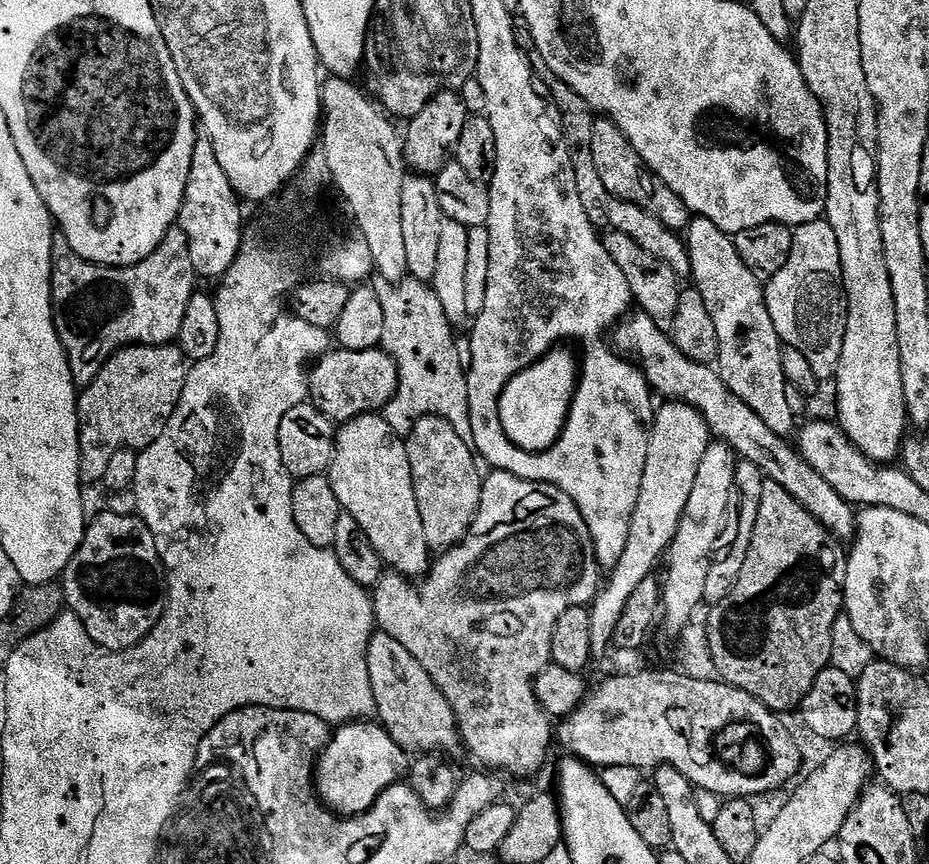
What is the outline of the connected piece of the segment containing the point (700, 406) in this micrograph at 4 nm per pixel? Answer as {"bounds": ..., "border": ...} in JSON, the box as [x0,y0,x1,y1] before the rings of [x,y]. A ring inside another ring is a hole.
{"bounds":[610,310,858,542],"border":[[[639,310],[625,315],[615,325],[610,340],[615,351],[627,354],[635,361],[640,371],[648,379],[649,388],[655,390],[659,395],[661,392],[669,401],[689,404],[697,408],[708,424],[709,433],[717,441],[731,445],[740,460],[749,460],[758,465],[764,471],[767,479],[778,482],[778,486],[782,486],[782,490],[786,490],[786,494],[790,494],[790,498],[794,498],[808,513],[814,518],[818,518],[818,522],[822,522],[822,526],[826,526],[826,530],[831,532],[837,540],[848,542],[855,537],[858,531],[857,509],[848,504],[846,498],[842,498],[842,494],[838,494],[838,490],[834,490],[834,486],[830,486],[830,482],[826,482],[826,478],[822,478],[822,474],[818,474],[818,470],[814,470],[814,466],[810,466],[810,462],[803,460],[799,451],[793,445],[792,448],[788,445],[789,441],[785,437],[774,434],[774,430],[770,430],[770,426],[766,426],[766,422],[762,422],[762,418],[758,418],[758,414],[754,414],[754,410],[750,410],[750,406],[746,406],[746,402],[742,402],[742,398],[738,398],[732,393],[726,386],[726,382],[722,382],[720,373],[715,367],[699,364],[686,358],[686,354],[682,354],[682,350],[678,350],[678,346],[674,346],[671,335],[658,330],[658,326],[654,326],[654,322],[650,322],[650,318]]]}

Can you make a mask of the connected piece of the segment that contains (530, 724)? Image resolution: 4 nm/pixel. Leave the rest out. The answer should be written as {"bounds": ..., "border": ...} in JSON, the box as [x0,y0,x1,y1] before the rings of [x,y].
{"bounds":[370,471,602,776],"border":[[[489,471],[483,477],[484,489],[480,499],[480,509],[476,515],[474,534],[470,534],[458,546],[454,546],[449,552],[441,552],[433,559],[428,575],[419,582],[407,576],[401,576],[398,572],[385,571],[384,576],[371,589],[370,595],[374,614],[376,615],[376,627],[379,631],[390,634],[394,642],[402,642],[410,655],[430,674],[456,715],[456,722],[460,729],[460,739],[463,747],[469,748],[483,767],[488,770],[499,770],[501,773],[509,772],[512,776],[532,776],[548,760],[548,751],[554,748],[554,720],[548,715],[547,710],[540,705],[536,697],[536,679],[552,663],[552,643],[554,642],[554,626],[558,626],[558,618],[566,614],[568,608],[583,608],[591,605],[596,599],[601,587],[602,569],[596,561],[594,542],[590,538],[590,530],[574,502],[562,490],[558,490],[549,484],[534,482],[526,478],[518,478],[509,472]]]}

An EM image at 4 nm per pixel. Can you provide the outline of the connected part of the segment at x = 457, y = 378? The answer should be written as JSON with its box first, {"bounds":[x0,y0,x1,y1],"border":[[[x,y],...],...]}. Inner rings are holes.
{"bounds":[374,278,474,442],"border":[[[405,278],[398,284],[391,284],[377,279],[374,284],[378,294],[378,302],[382,302],[383,329],[382,347],[390,353],[398,366],[398,390],[394,398],[382,409],[384,421],[387,422],[401,438],[407,438],[410,430],[423,416],[441,416],[458,430],[458,438],[462,442],[474,442],[474,434],[470,431],[470,406],[468,405],[468,373],[465,361],[460,361],[462,348],[456,345],[457,329],[446,318],[446,310],[442,310],[442,302],[438,302],[438,294],[434,294],[431,283],[423,280]]]}

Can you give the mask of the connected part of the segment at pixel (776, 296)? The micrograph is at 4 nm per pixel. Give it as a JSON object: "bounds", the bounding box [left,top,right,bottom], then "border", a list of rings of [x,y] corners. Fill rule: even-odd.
{"bounds":[764,219,848,381],"border":[[[827,219],[795,225],[790,258],[786,258],[786,266],[767,281],[764,297],[781,341],[806,357],[817,381],[831,381],[838,370],[842,342],[846,338],[848,295],[844,292],[838,238]]]}

